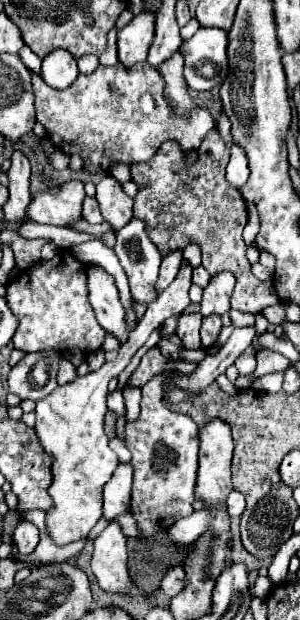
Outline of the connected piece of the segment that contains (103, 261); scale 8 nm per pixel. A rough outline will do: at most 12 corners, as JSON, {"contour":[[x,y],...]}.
{"contour":[[104,239],[72,247],[84,265],[100,263],[116,279],[126,325],[136,329],[138,317],[128,279],[114,249]]}

